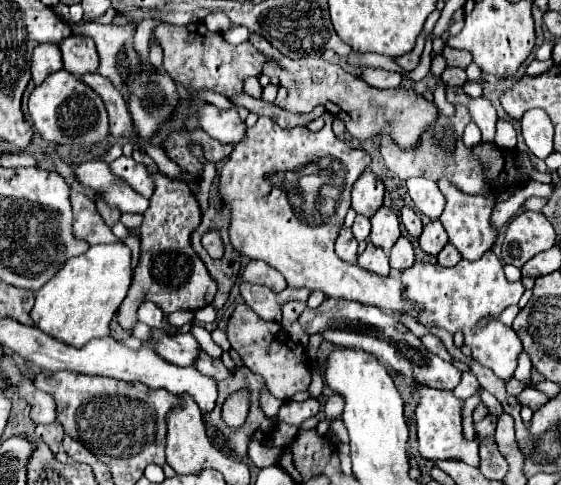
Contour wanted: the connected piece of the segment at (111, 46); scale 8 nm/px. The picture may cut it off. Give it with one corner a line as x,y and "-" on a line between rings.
86,24
86,26
76,26
74,32
78,34
90,34
90,38
96,40
96,48
100,54
100,66
98,72
104,74
124,96
124,100
128,100
126,94
126,84
124,84
124,76
116,66
116,58
118,52
122,50
124,44
128,44
134,36
134,26
126,24
126,26
118,26
118,24

